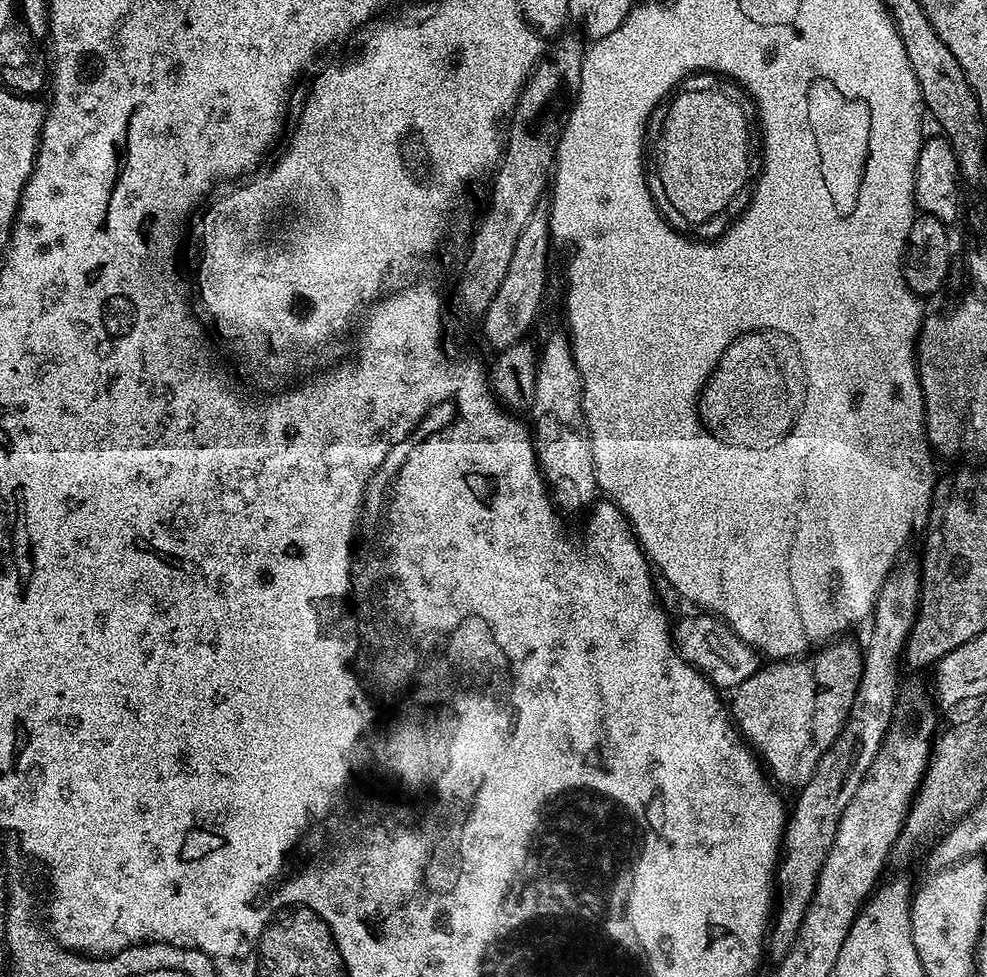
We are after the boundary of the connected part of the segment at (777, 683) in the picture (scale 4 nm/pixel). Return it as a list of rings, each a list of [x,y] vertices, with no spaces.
[[[848,639],[829,642],[807,656],[765,663],[731,693],[734,723],[777,785],[803,788],[850,714],[862,678],[864,654],[859,643]]]

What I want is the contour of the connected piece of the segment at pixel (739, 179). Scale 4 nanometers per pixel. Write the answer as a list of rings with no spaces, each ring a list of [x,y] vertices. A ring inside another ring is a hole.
[[[698,72],[681,80],[671,100],[672,105],[668,108],[668,121],[664,124],[664,141],[660,144],[660,192],[658,188],[658,207],[663,212],[665,220],[673,228],[693,238],[707,241],[715,240],[743,212],[744,205],[750,199],[750,193],[758,175],[758,117],[756,115],[756,105],[753,104],[751,96],[736,81],[715,72]]]

